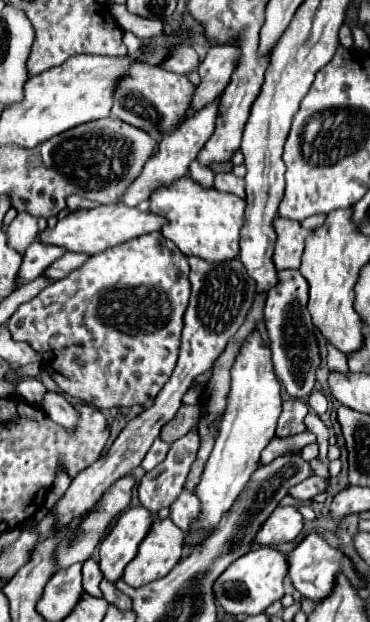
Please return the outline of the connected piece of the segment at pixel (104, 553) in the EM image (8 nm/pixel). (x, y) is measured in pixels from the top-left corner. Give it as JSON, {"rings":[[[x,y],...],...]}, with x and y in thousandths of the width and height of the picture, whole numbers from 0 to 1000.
{"rings":[[[386,814],[343,817],[316,830],[268,875],[268,910],[295,936],[327,929],[338,910],[365,897],[381,868],[403,859],[414,842],[414,823]]]}

